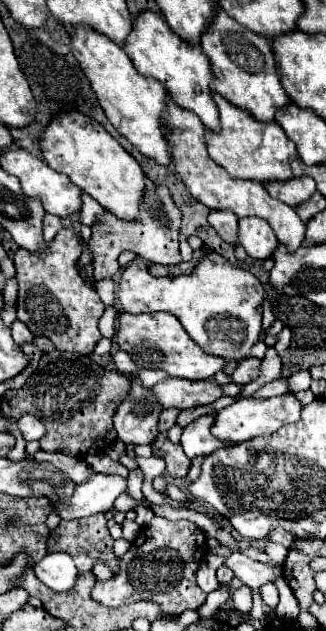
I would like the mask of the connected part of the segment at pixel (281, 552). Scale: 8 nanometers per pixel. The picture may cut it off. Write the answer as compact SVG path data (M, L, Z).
M272 541L266 542L265 552L279 565L283 565L283 562L285 562L288 555L288 550L284 546Z

